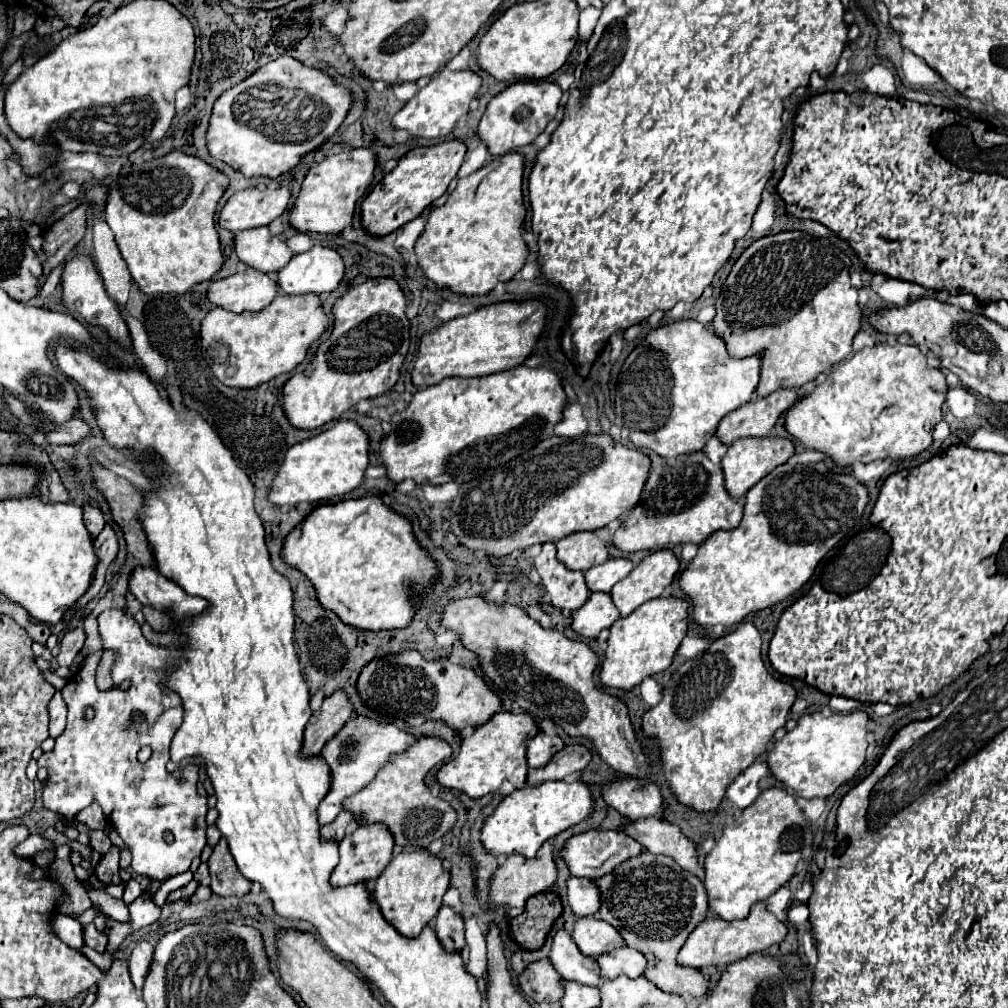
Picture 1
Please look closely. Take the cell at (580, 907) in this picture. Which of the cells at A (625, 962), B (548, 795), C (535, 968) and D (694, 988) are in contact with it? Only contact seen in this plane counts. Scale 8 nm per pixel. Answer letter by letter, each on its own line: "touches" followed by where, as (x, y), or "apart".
A: apart
B: apart
C: apart
D: touches (600, 897)

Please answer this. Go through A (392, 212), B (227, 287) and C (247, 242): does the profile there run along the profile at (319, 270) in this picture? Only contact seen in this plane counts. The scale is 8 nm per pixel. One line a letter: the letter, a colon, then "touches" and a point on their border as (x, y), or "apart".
A: apart
B: touches (278, 284)
C: touches (285, 264)

